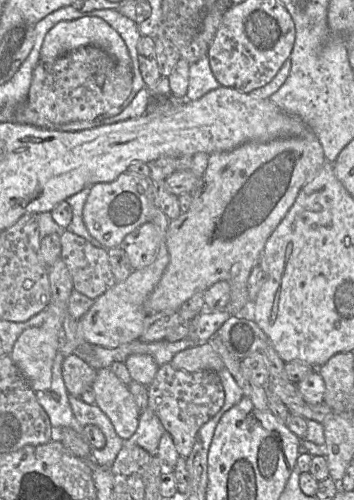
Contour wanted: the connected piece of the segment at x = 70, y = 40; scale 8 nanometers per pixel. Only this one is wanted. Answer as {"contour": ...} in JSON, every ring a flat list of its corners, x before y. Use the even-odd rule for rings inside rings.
{"contour":[[83,17,62,21,44,37,40,61,53,61,82,46,93,45,107,52,119,65,132,66,128,48,122,37,107,22,98,17]]}

